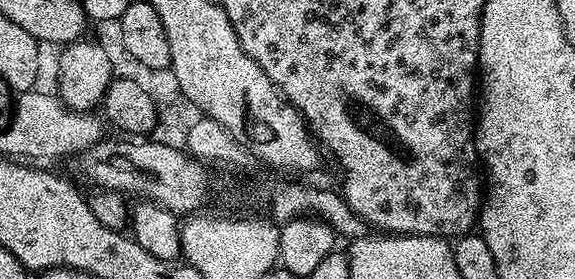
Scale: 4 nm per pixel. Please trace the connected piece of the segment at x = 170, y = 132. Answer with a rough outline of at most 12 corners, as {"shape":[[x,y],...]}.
{"shape":[[121,18],[98,22],[114,77],[154,100],[157,140],[184,149],[198,108],[172,67],[150,68],[123,47]]}

